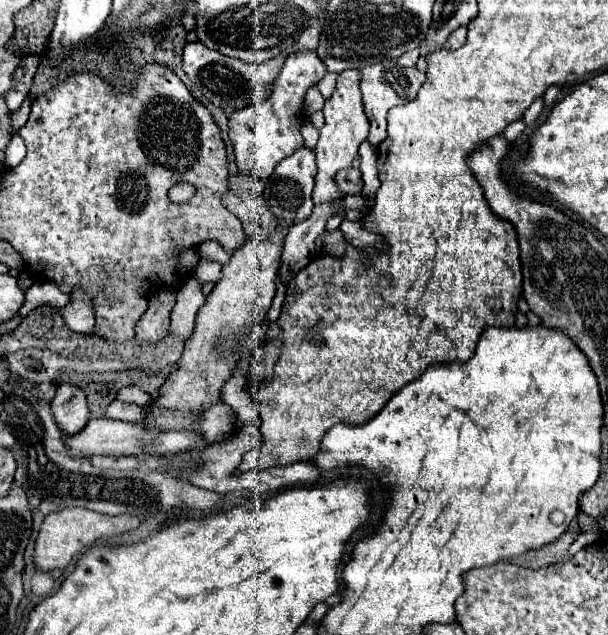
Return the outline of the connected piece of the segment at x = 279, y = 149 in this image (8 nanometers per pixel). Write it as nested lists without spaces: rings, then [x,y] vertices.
[[[316,51],[292,53],[274,81],[272,95],[264,103],[244,107],[230,117],[228,137],[234,145],[236,165],[240,171],[250,173],[258,179],[268,179],[280,159],[292,155],[304,145],[304,139],[300,135],[300,125],[304,121],[304,95],[326,73],[326,65],[322,63],[322,59],[318,59]]]

